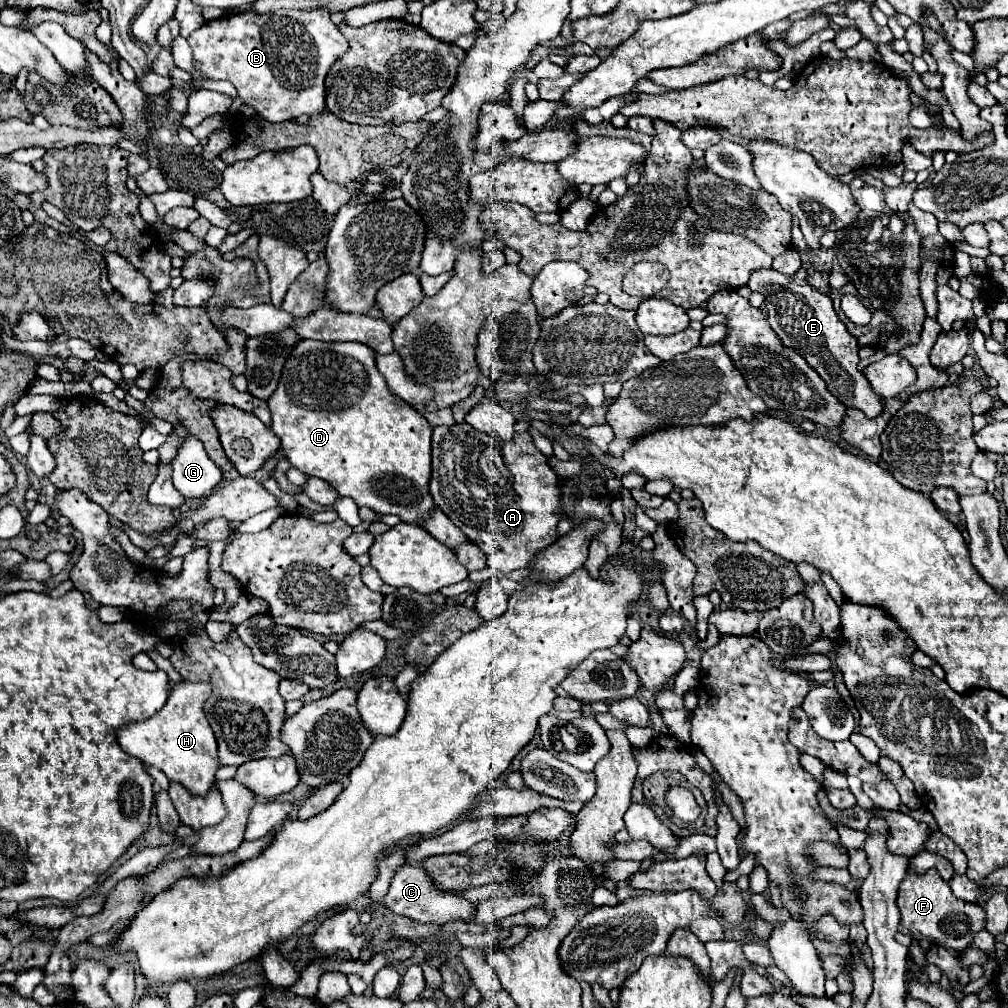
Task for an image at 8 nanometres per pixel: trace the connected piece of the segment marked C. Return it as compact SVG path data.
M403 864L397 868L397 872L391 880L389 892L385 894L385 900L381 900L381 902L383 902L383 906L393 910L395 914L409 916L411 920L417 920L417 922L445 924L445 922L453 922L453 920L469 920L475 916L473 906L465 898L461 898L453 892L435 890L427 872L421 870L419 866L413 866L413 864Z

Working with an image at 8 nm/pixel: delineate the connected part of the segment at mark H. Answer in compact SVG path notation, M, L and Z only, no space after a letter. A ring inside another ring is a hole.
M181 680L173 684L167 704L157 714L153 714L147 720L129 722L127 726L121 726L117 730L117 740L121 748L127 754L137 756L145 764L159 768L169 780L183 784L191 794L203 796L215 782L215 772L219 768L219 762L215 758L217 754L215 734L203 714L203 704L209 696L211 696L209 682Z

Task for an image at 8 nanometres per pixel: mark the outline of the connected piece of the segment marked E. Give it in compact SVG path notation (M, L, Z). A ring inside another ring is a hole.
M767 268L751 274L747 286L765 296L767 320L771 328L777 332L777 336L785 346L797 350L807 360L807 364L825 380L827 390L835 394L835 398L839 398L847 408L855 406L863 410L869 418L879 416L879 412L883 412L883 404L879 396L871 390L871 384L867 382L863 372L857 368L859 362L857 338L849 334L845 324L837 318L831 298L811 288L805 282L805 276L807 272L799 270L795 278L789 280L787 276L775 272L773 268Z

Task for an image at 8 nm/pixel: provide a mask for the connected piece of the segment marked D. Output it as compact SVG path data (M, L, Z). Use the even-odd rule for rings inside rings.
M299 340L287 356L277 390L267 404L273 418L271 428L281 440L281 450L303 474L329 482L339 496L353 498L357 506L367 506L377 514L397 514L407 524L415 524L433 510L435 504L427 490L433 430L415 408L389 390L375 368L375 352L369 346L361 342Z

